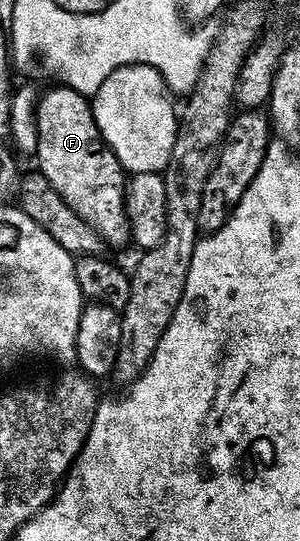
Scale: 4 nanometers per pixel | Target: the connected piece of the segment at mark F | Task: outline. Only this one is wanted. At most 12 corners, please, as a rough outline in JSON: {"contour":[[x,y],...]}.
{"contour":[[87,94],[38,98],[37,172],[101,235],[131,240],[128,174]]}

